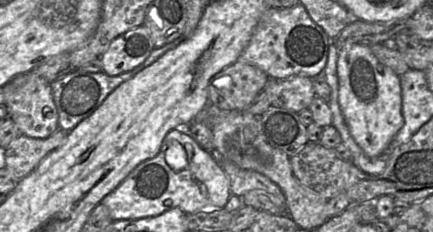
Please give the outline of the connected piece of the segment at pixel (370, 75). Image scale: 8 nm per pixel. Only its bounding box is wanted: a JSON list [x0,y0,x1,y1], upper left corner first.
[337,42,403,158]

